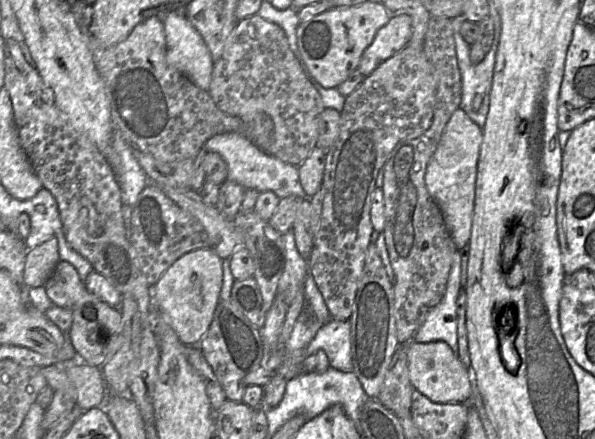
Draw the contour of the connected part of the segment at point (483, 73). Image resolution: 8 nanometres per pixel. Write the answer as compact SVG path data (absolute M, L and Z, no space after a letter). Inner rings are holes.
M452 19L452 24L462 86L459 109L463 110L480 128L483 128L489 109L489 96L497 48L493 48L494 43L492 43L484 59L477 65L472 64L469 57L470 45L460 34L460 19ZM474 97L482 98L480 108L476 112L472 110Z

